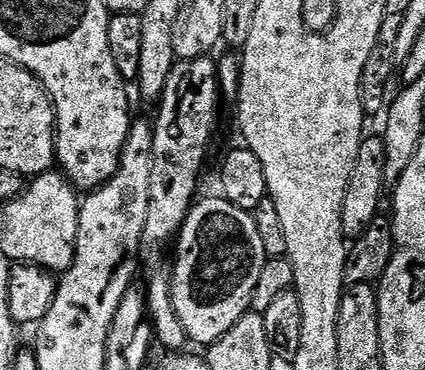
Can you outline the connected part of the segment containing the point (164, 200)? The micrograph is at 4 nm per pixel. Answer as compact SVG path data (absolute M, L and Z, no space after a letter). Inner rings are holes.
M211 57L182 58L170 72L170 80L166 80L166 88L161 96L156 118L154 117L154 168L150 168L150 208L146 208L146 228L142 232L139 265L142 267L144 297L148 299L148 317L150 330L156 333L156 338L168 352L180 352L189 345L190 339L186 328L182 328L182 320L178 320L178 312L174 312L172 299L172 268L170 251L174 239L179 235L184 221L188 219L194 203L197 201L196 189L200 186L200 173L204 170L204 161L208 158L208 141L216 130L216 109L222 103L220 85L216 79L215 61Z

